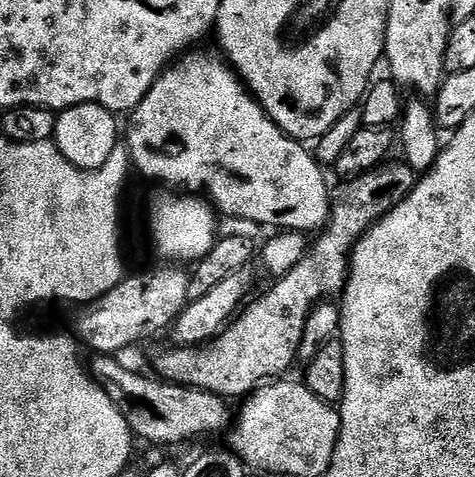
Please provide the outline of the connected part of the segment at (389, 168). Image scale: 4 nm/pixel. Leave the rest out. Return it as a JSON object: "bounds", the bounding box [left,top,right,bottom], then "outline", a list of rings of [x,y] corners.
{"bounds":[153,163,418,398],"outline":[[[382,163],[371,172],[362,172],[360,176],[346,179],[341,182],[345,184],[339,185],[338,188],[336,185],[331,196],[329,223],[316,237],[318,240],[314,244],[312,241],[304,258],[290,272],[274,279],[277,281],[274,282],[273,288],[267,289],[253,305],[250,303],[228,327],[218,332],[212,340],[200,346],[176,346],[177,348],[163,349],[153,360],[154,366],[157,367],[156,375],[160,379],[169,381],[170,384],[184,384],[186,388],[207,390],[214,392],[216,396],[226,398],[232,398],[232,396],[244,398],[261,387],[262,384],[284,377],[288,373],[285,371],[293,363],[298,363],[303,342],[303,330],[307,326],[307,318],[313,312],[313,307],[322,303],[326,298],[333,298],[333,295],[336,297],[338,294],[344,293],[345,284],[349,278],[353,247],[361,241],[362,236],[374,224],[378,224],[389,211],[395,206],[399,206],[399,202],[403,202],[410,190],[417,184],[418,173],[410,169],[407,163],[389,163]]]}

